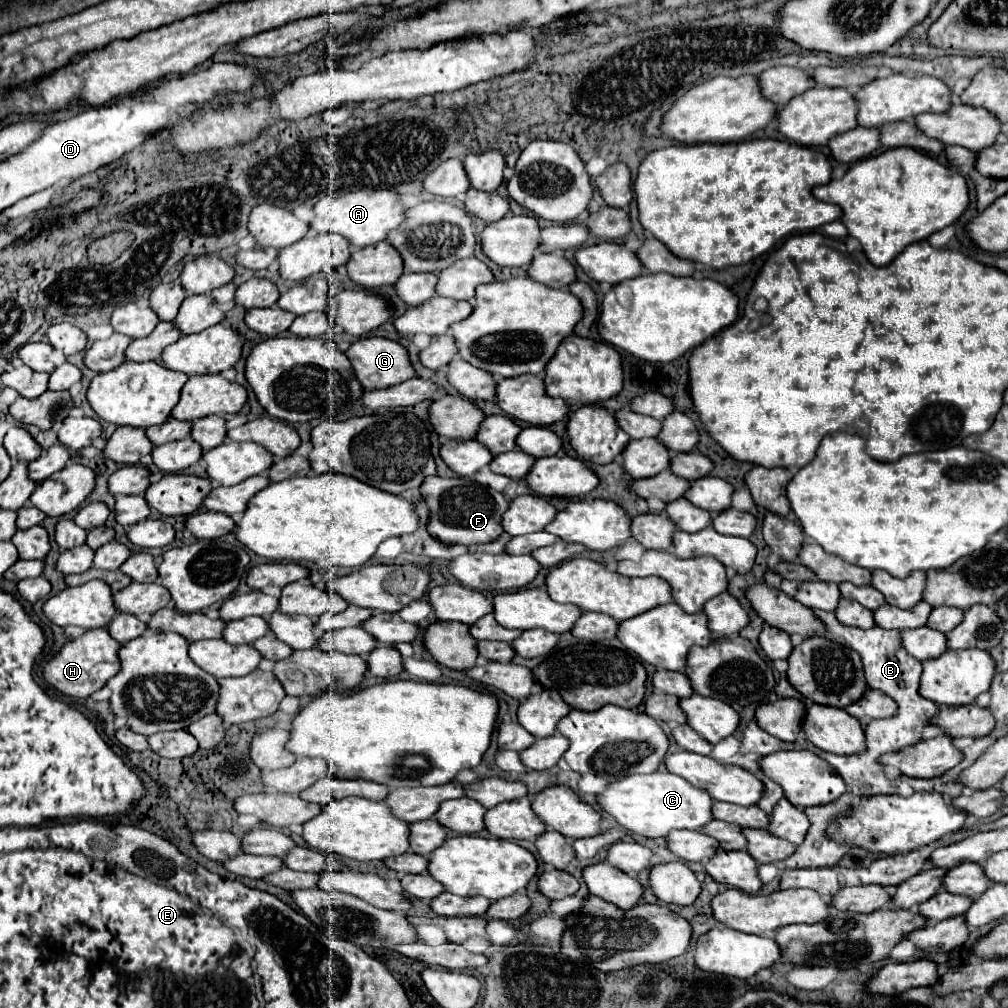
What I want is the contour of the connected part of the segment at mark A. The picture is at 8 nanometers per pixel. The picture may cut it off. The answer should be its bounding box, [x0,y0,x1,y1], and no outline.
[309,189,405,249]

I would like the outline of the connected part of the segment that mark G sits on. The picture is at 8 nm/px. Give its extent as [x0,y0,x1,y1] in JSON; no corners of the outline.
[345,337,415,391]

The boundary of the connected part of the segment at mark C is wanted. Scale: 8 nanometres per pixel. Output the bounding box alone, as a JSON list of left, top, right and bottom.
[597,771,715,837]

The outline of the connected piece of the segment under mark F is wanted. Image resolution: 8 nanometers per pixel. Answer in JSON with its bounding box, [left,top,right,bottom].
[421,477,509,545]

